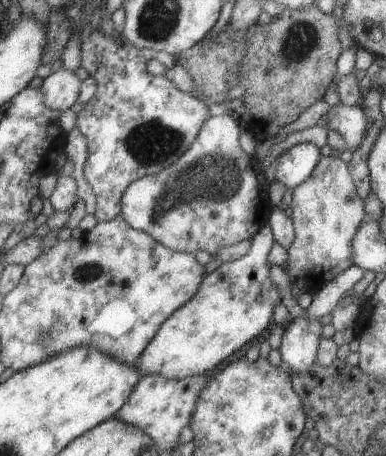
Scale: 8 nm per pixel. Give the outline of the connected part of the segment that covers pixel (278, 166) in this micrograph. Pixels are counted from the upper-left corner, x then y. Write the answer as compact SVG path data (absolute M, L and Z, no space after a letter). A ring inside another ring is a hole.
M297 143L275 159L274 180L286 188L303 182L320 160L319 149L312 143Z

